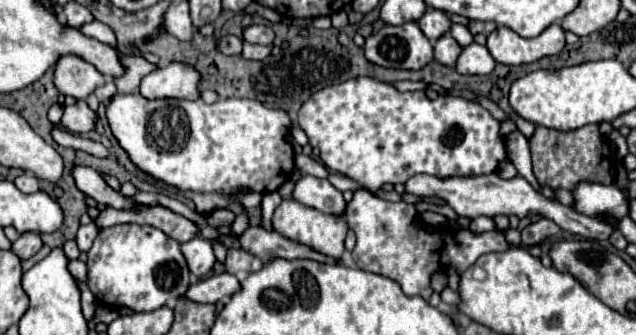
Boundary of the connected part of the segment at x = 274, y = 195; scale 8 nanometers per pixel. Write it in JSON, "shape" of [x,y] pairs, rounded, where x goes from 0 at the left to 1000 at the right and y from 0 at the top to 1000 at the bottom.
{"shape":[[[425,573],[412,591],[412,675],[428,687],[428,669],[425,669],[425,651],[428,651],[428,633],[434,627],[434,615],[443,603],[440,579],[437,573]]]}

